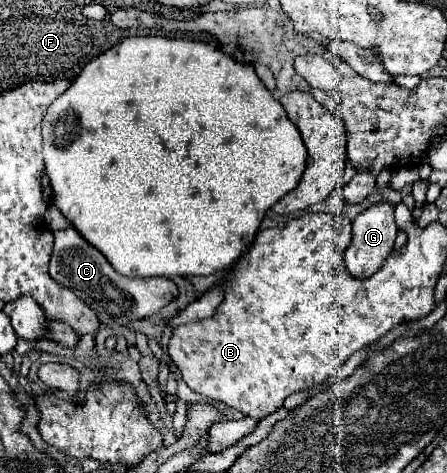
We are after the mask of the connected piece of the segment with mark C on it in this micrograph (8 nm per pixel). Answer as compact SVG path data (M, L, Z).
M68 227L64 231L54 231L54 253L50 259L50 275L72 289L102 323L112 327L124 327L132 321L146 319L156 315L162 307L172 303L178 297L176 283L166 277L146 277L146 279L130 279L112 269L106 257L86 243L76 229Z

